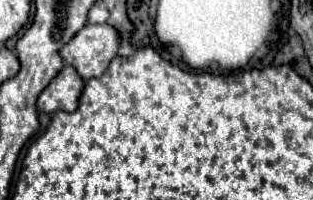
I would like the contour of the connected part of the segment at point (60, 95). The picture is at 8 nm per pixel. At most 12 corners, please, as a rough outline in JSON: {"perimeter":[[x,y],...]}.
{"perimeter":[[71,65],[37,99],[41,113],[75,111],[85,81]]}

